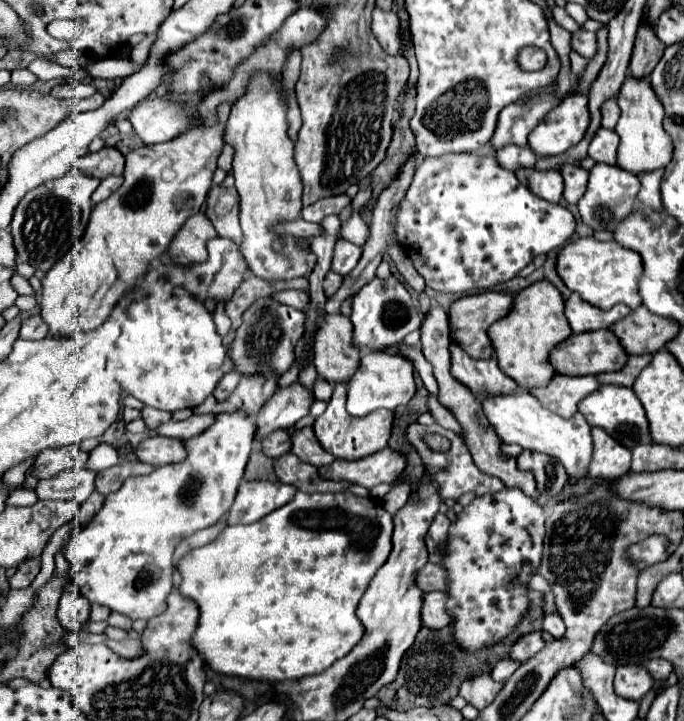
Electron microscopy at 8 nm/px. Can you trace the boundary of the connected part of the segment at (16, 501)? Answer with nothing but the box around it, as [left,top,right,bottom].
[7,487,39,505]

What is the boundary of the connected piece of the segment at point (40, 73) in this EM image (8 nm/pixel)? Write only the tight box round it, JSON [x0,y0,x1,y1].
[29,61,87,81]

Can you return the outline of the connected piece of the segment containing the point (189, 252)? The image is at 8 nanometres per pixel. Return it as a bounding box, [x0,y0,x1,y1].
[169,213,217,267]

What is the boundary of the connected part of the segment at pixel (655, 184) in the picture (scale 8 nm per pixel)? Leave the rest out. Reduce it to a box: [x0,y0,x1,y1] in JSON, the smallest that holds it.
[639,171,663,211]

